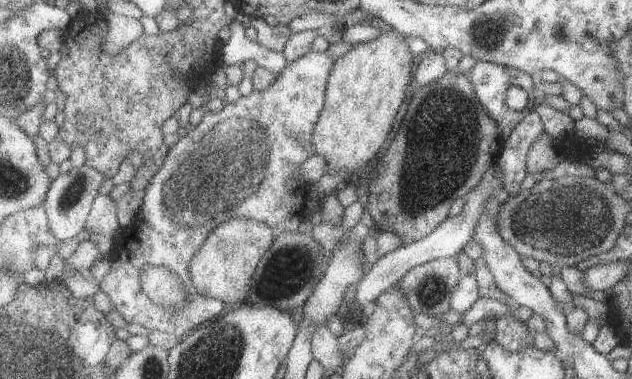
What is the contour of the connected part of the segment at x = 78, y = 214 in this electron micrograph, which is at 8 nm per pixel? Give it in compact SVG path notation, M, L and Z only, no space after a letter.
M86 163L82 167L73 168L67 173L60 174L54 180L45 206L50 218L51 228L61 240L71 240L88 228L95 201L99 198L101 188L103 188L107 179L108 176L103 171Z

